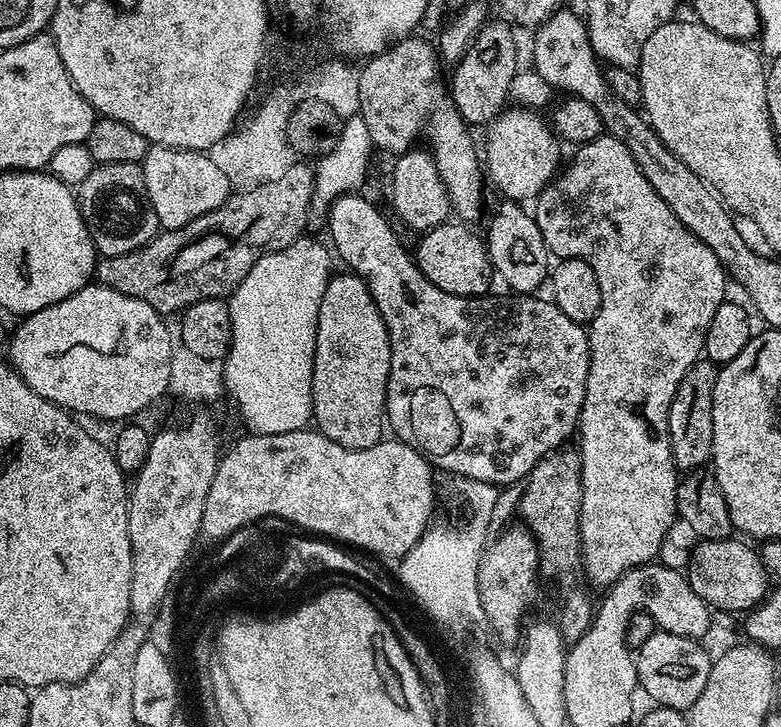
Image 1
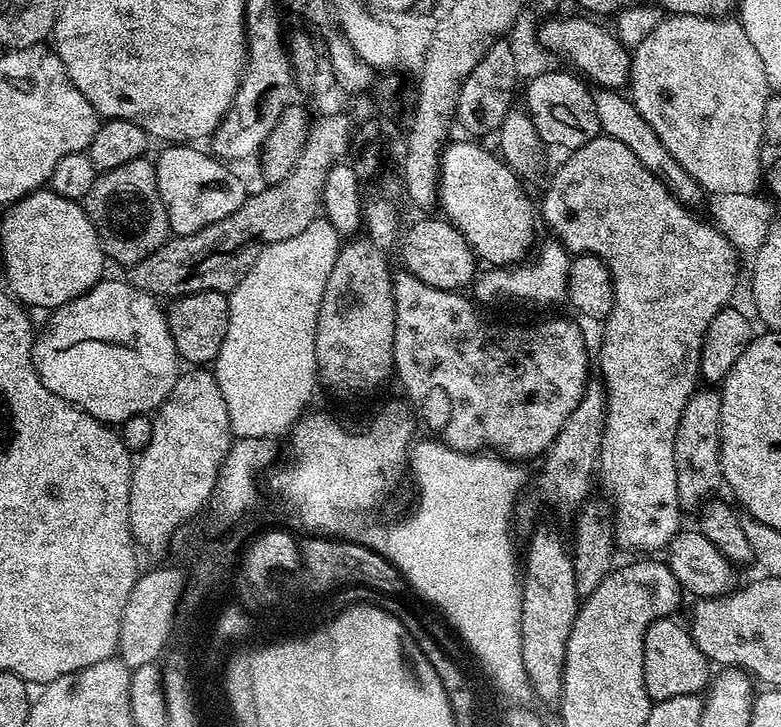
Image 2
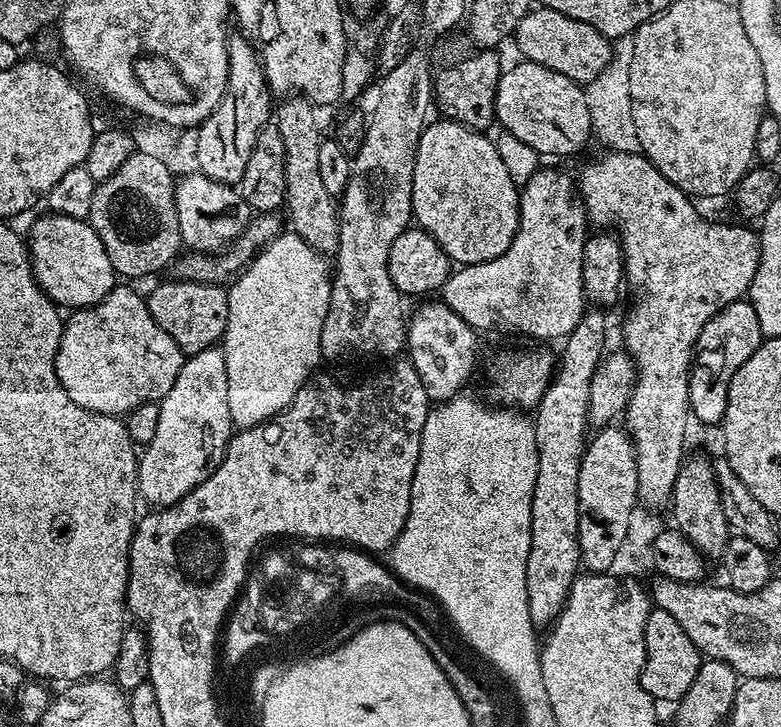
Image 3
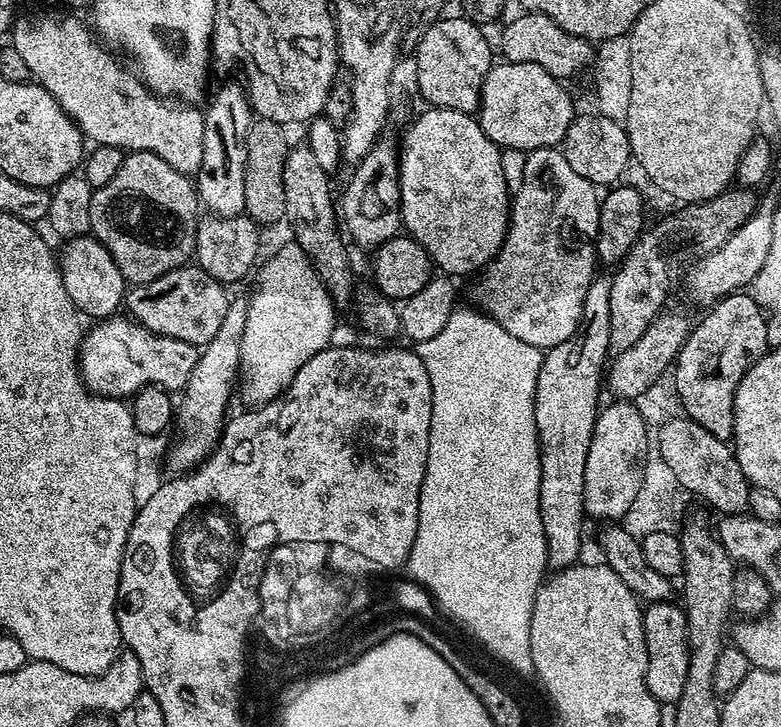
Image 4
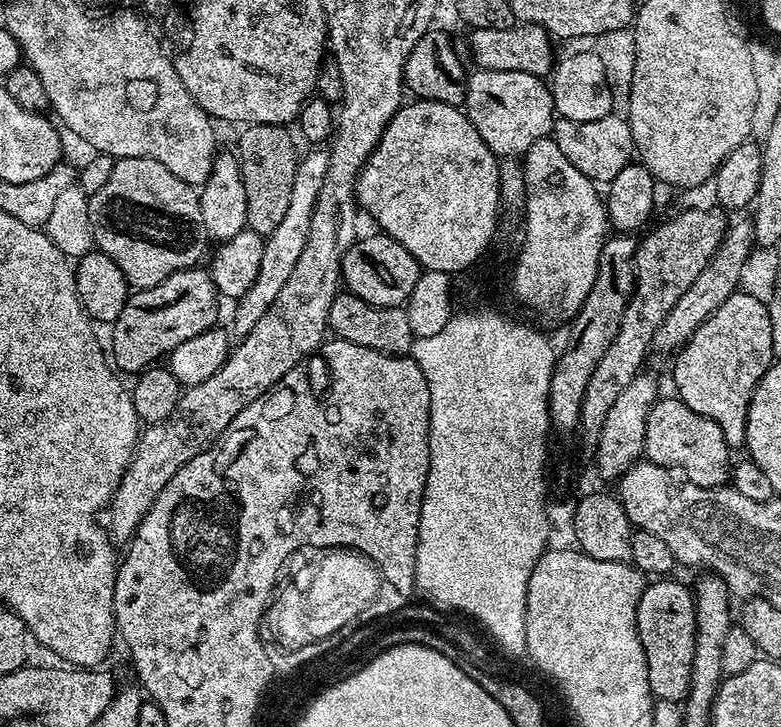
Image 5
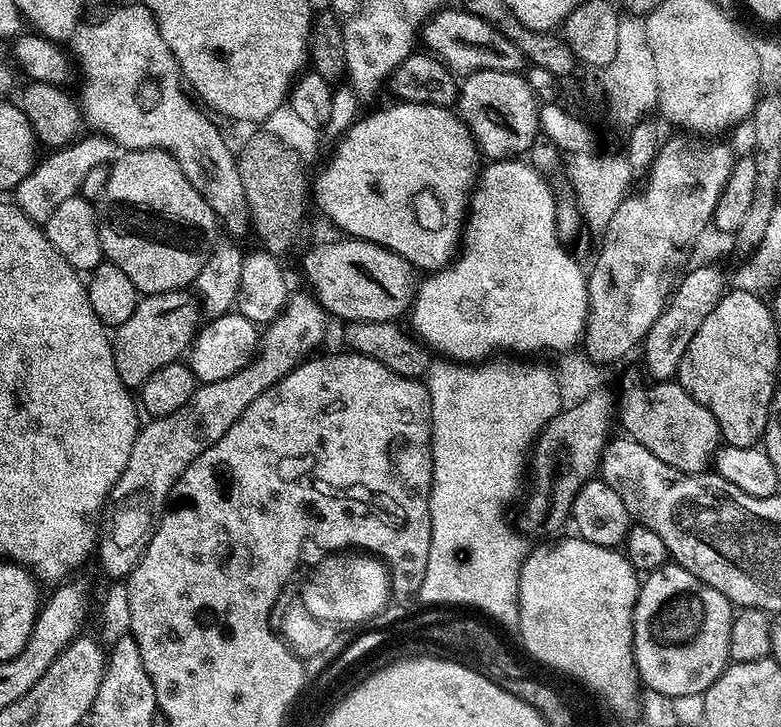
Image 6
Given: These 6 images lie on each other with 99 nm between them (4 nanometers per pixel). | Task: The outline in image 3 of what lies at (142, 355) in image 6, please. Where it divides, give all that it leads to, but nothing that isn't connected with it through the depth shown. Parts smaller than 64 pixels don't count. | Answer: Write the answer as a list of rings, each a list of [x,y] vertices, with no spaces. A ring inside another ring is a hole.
[[[169,278],[152,293],[147,293],[146,299],[154,322],[158,322],[158,326],[162,326],[162,330],[166,330],[188,356],[223,341],[228,321],[228,293],[221,285]]]

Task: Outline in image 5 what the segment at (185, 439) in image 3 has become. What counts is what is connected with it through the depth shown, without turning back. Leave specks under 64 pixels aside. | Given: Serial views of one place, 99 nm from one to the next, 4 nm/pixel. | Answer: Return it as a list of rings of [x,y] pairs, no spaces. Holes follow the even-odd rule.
[[[316,146],[299,157],[296,173],[294,174],[294,187],[290,190],[290,207],[286,215],[282,217],[282,223],[270,235],[264,237],[264,249],[262,250],[262,266],[258,268],[258,278],[254,280],[254,286],[246,294],[235,301],[232,312],[231,331],[237,332],[237,337],[243,338],[258,326],[259,320],[268,313],[268,309],[276,303],[282,286],[286,286],[286,278],[294,274],[294,265],[298,263],[298,257],[302,255],[302,246],[306,246],[310,234],[310,218],[316,209],[318,202],[318,190],[322,190],[322,181],[326,178],[326,170],[330,167],[329,149],[324,146]]]

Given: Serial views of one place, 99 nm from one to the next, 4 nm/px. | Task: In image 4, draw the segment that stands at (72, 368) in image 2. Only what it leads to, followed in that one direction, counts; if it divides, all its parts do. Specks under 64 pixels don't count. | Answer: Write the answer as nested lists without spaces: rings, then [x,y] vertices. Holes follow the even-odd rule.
[[[124,314],[109,316],[91,326],[93,328],[89,327],[84,333],[78,353],[80,379],[84,381],[89,392],[94,392],[98,396],[131,398],[138,390],[157,384],[159,388],[165,388],[168,392],[176,394],[184,388],[190,374],[194,374],[194,366],[200,357],[200,348],[195,344],[154,334]]]

